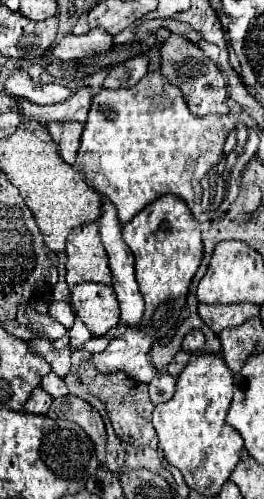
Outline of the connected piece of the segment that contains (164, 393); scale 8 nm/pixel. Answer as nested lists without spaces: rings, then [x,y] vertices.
[[[159,371],[149,383],[149,399],[155,405],[159,405],[163,401],[169,401],[173,393],[175,393],[175,377],[171,377],[167,371]]]

